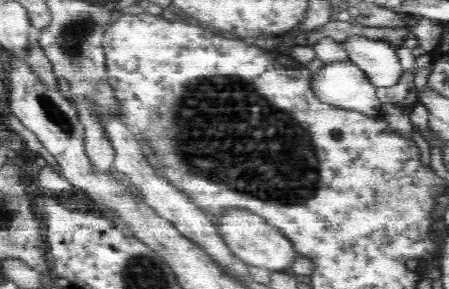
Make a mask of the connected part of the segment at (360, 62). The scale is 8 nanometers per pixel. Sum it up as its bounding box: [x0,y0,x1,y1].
[346,35,404,88]

